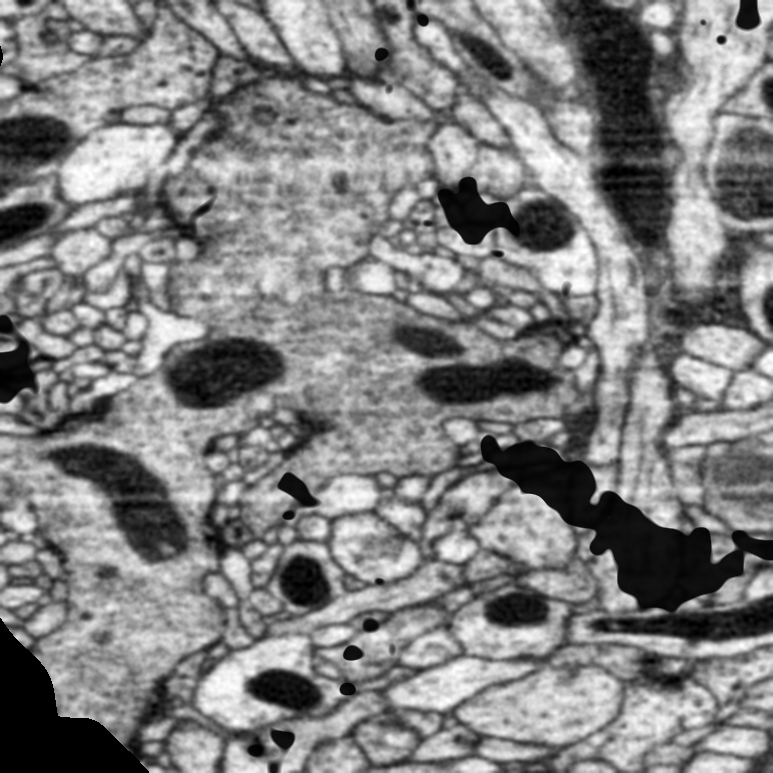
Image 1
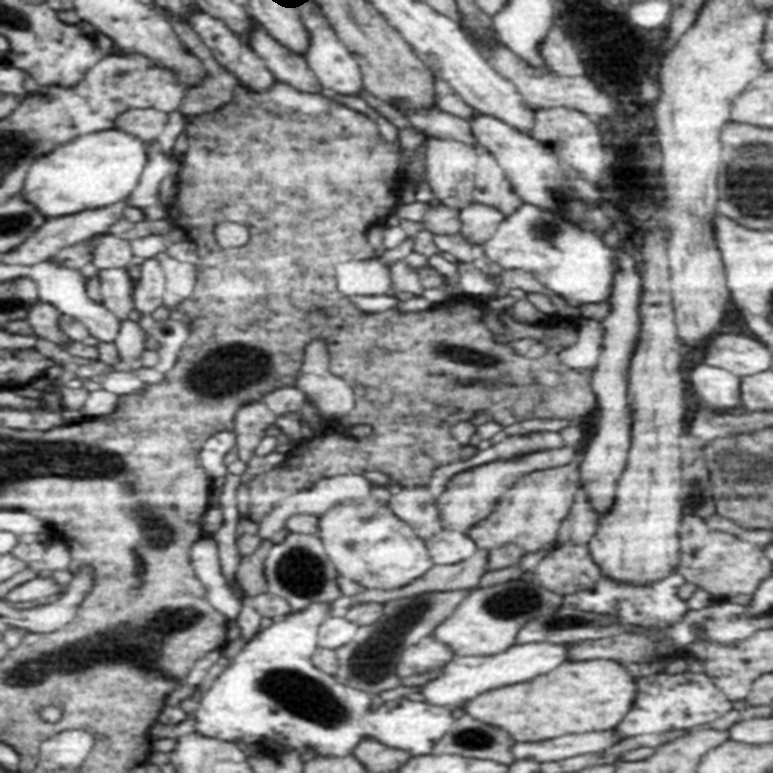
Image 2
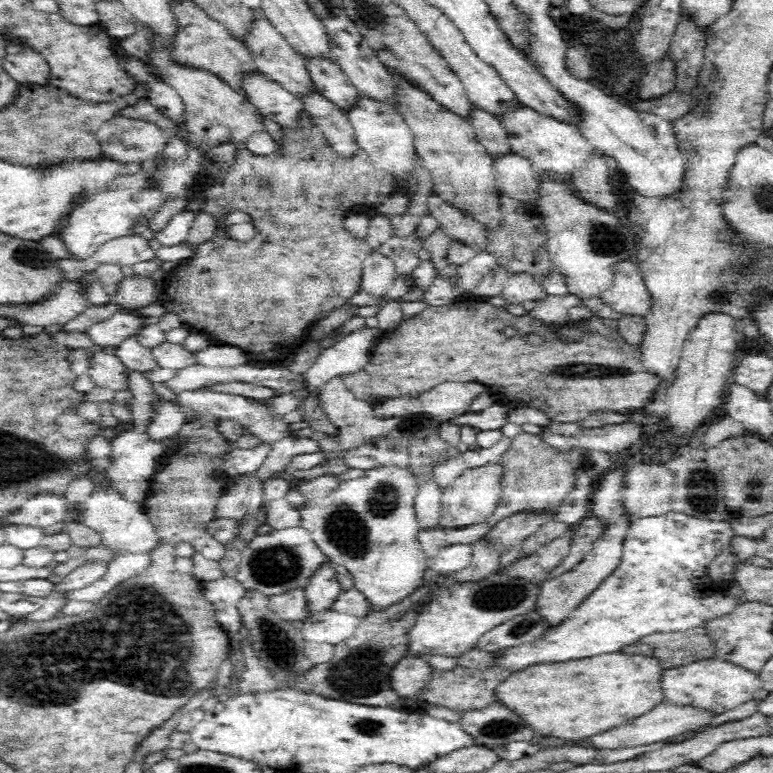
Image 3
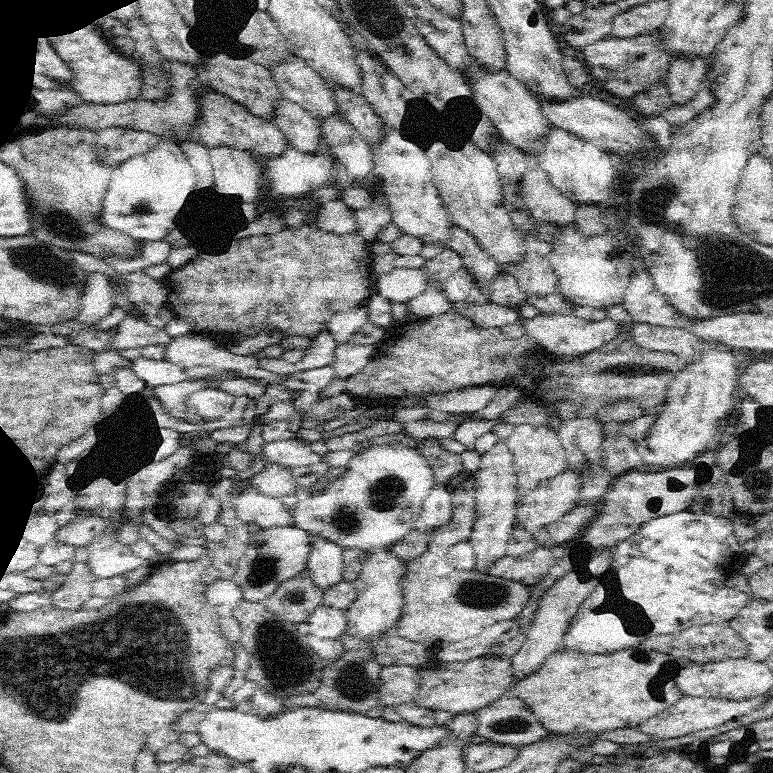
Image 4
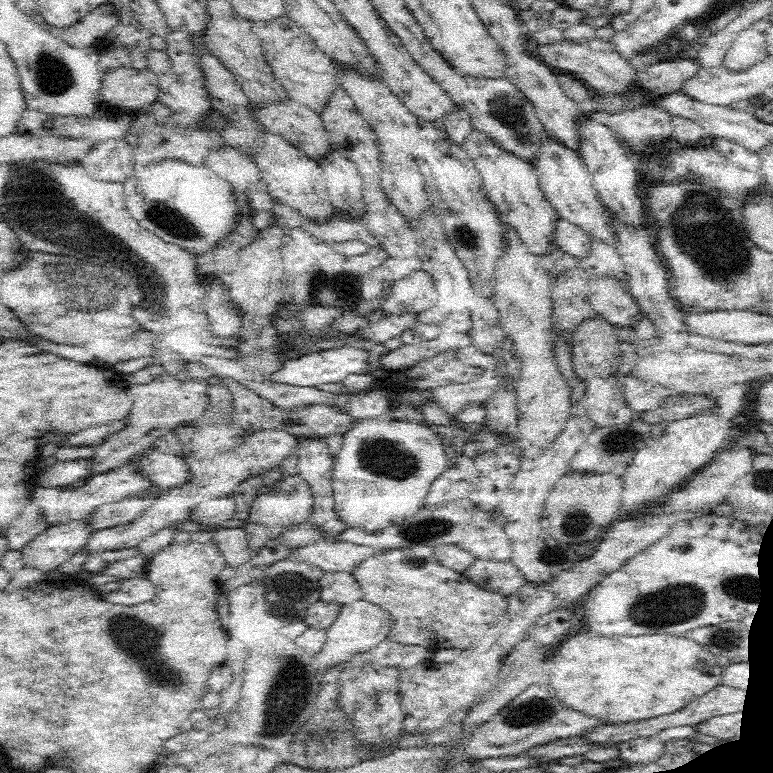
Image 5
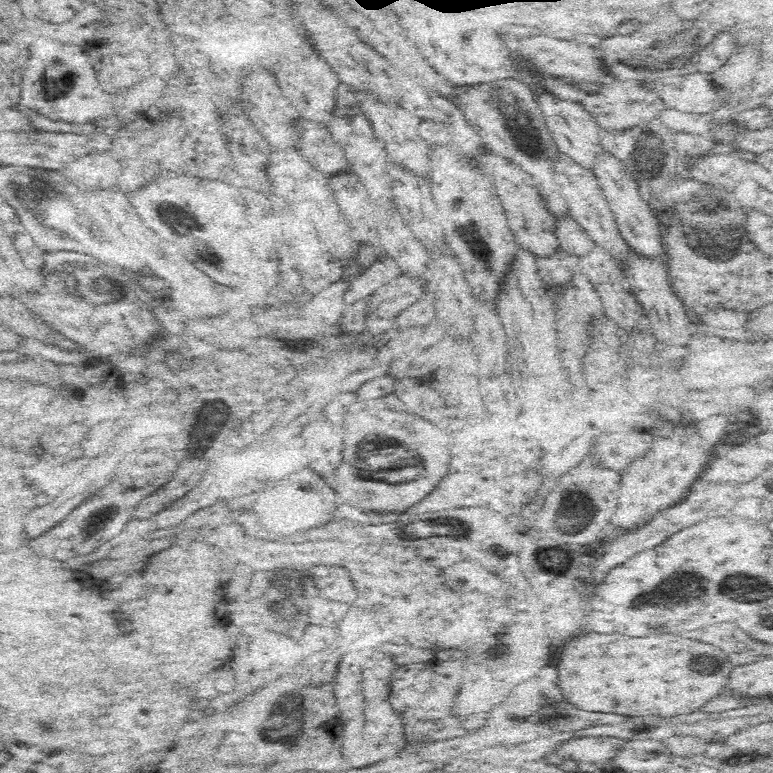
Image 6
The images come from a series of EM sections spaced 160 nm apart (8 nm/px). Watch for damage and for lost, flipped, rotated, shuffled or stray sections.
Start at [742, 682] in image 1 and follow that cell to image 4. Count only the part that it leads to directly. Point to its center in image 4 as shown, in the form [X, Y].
[767, 625]

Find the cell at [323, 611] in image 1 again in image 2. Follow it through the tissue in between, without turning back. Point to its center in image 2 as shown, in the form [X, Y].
[468, 573]

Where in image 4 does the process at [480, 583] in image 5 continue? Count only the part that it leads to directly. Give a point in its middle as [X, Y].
[528, 570]

